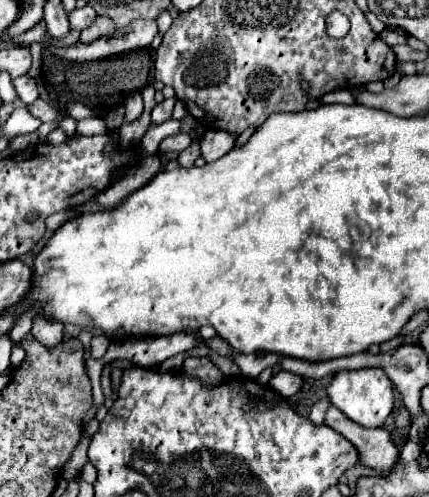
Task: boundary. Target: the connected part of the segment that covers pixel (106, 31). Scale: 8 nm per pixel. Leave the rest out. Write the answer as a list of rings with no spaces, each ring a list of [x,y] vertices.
[[[97,16],[97,22],[93,26],[89,26],[89,30],[83,30],[81,32],[81,44],[89,44],[89,42],[95,42],[99,38],[111,38],[115,34],[115,24],[113,20],[105,18],[105,16]]]

